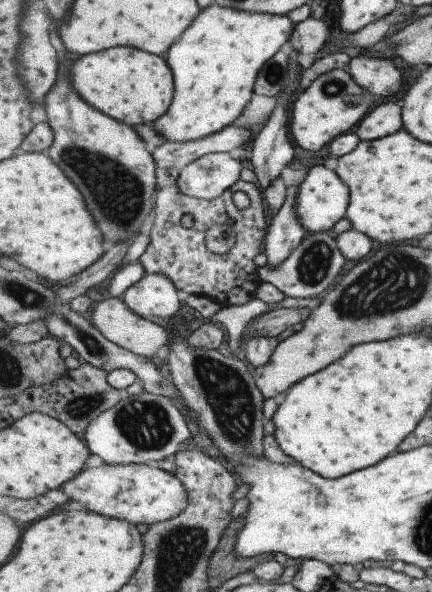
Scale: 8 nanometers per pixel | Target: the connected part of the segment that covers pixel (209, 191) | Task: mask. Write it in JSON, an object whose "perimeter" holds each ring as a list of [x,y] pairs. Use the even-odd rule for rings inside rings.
{"perimeter":[[[209,153],[180,171],[177,184],[183,194],[213,200],[240,181],[241,168],[232,153]]]}

